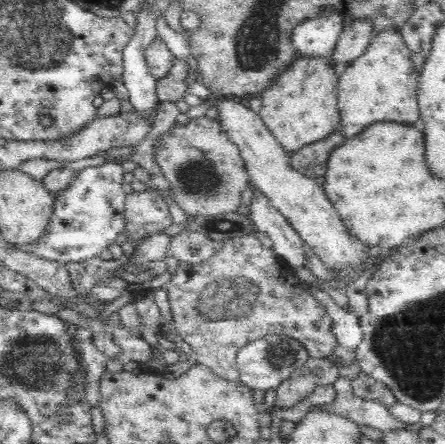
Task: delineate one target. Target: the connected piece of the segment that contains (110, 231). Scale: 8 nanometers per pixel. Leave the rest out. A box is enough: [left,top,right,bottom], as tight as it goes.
[34,162,130,266]

